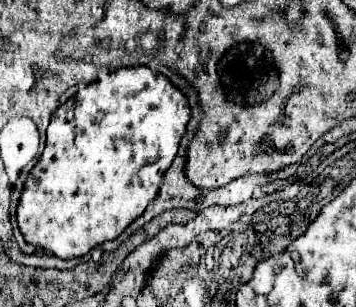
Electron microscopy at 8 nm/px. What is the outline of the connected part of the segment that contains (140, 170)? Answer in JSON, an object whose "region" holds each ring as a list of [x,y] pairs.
{"region":[[[148,66],[118,68],[106,78],[80,88],[52,114],[44,152],[24,182],[16,208],[24,240],[62,260],[70,260],[86,256],[98,244],[120,236],[146,210],[146,204],[154,200],[160,180],[178,152],[188,120],[190,106],[184,94],[166,76]]]}

